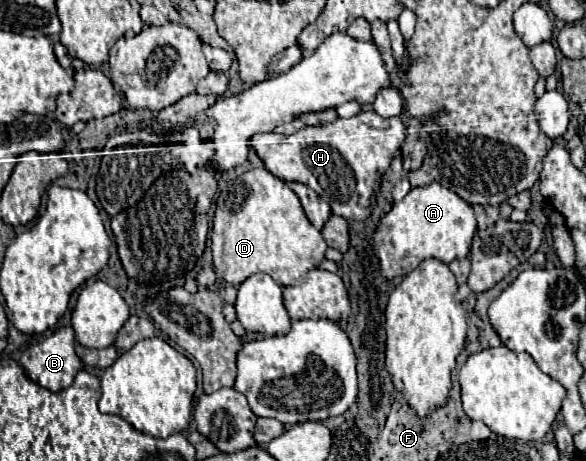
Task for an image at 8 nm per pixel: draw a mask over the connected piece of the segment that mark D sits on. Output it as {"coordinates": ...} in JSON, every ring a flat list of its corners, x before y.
{"coordinates":[[261,167,261,169,251,169,243,173,221,191,217,199,215,219,213,219,211,249,213,249,215,273,227,283,239,287,249,275,261,271,271,275,281,287,287,287,287,285,293,285,299,277,303,277,307,271,315,269,325,259,327,243,321,231,317,231,307,219,299,197,289,189,289,185,283,179,269,173,265,167]]}

